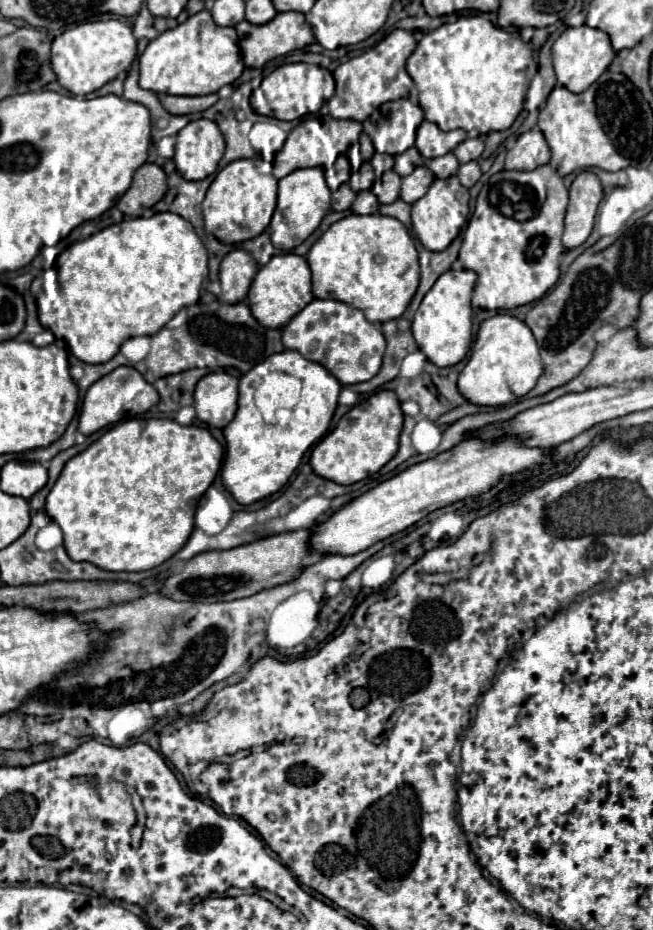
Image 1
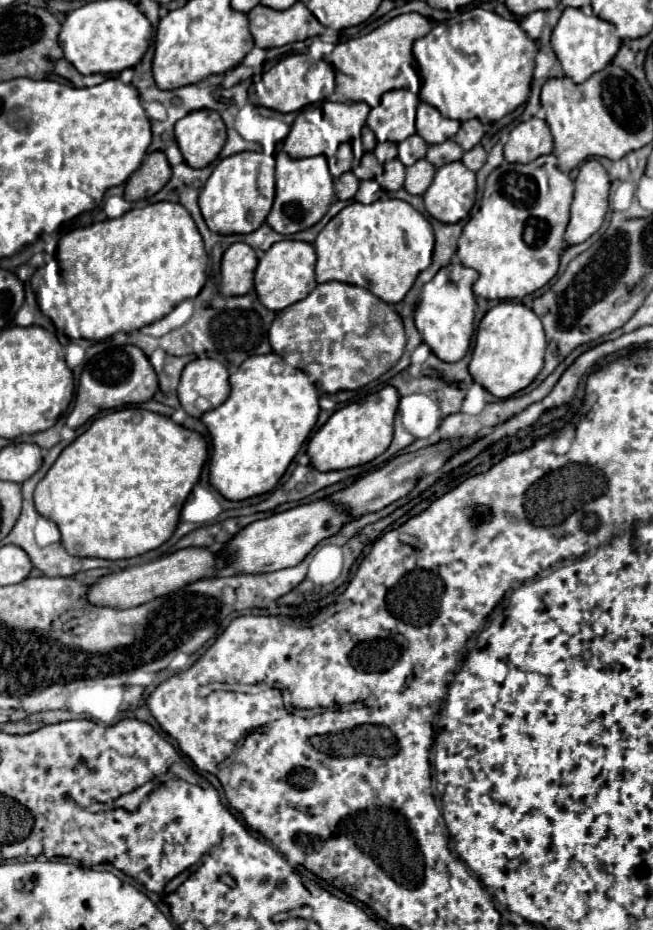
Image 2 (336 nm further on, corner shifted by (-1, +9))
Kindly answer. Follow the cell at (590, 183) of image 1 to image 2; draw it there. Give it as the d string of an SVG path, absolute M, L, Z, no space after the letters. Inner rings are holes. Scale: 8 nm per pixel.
M589 159L581 165L575 179L575 199L571 203L571 221L565 231L567 245L587 241L601 225L607 213L609 175L597 159Z

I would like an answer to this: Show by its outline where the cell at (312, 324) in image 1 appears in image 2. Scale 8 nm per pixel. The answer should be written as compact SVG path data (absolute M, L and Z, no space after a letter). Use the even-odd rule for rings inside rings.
M329 281L317 285L305 299L277 313L269 329L269 345L291 367L307 373L315 383L319 395L325 393L333 395L339 391L355 391L381 377L385 371L389 371L403 355L405 329L393 305L381 301L369 289L363 289L359 285Z

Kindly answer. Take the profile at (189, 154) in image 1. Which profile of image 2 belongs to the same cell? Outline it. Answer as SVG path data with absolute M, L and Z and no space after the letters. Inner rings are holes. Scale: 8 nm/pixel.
M199 109L175 123L175 139L185 163L201 169L213 163L225 145L225 123L217 111Z

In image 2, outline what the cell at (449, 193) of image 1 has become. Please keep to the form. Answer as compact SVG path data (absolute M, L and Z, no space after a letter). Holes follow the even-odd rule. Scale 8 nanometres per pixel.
M455 161L437 169L437 175L423 199L427 211L435 219L443 223L457 223L469 215L475 203L475 193L475 173L461 161Z

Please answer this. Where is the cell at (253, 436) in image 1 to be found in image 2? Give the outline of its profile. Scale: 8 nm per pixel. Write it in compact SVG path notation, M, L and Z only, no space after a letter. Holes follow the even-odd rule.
M277 353L251 355L229 377L231 393L223 405L207 411L201 423L211 435L209 483L229 501L269 493L309 437L319 415L319 395L309 377L287 365Z

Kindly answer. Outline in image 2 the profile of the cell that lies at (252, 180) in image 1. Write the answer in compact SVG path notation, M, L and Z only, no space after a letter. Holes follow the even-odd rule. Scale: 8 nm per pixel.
M243 151L219 161L199 195L199 207L213 233L253 233L265 223L275 197L275 159L257 151Z

